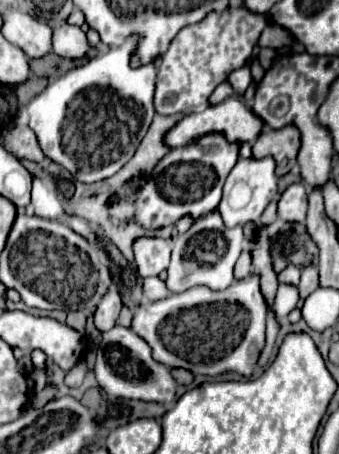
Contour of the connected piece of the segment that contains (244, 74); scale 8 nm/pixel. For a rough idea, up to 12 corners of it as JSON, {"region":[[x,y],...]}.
{"region":[[250,65],[232,71],[228,83],[236,93],[244,93],[252,81]]}

